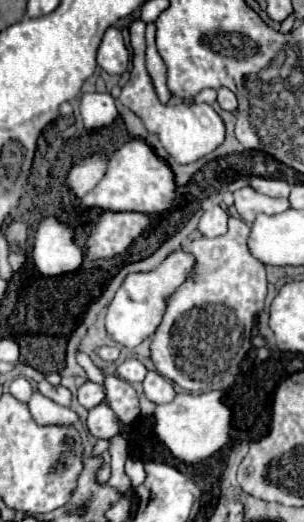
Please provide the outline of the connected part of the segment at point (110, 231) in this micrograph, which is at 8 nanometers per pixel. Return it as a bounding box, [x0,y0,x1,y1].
[87,212,149,258]

